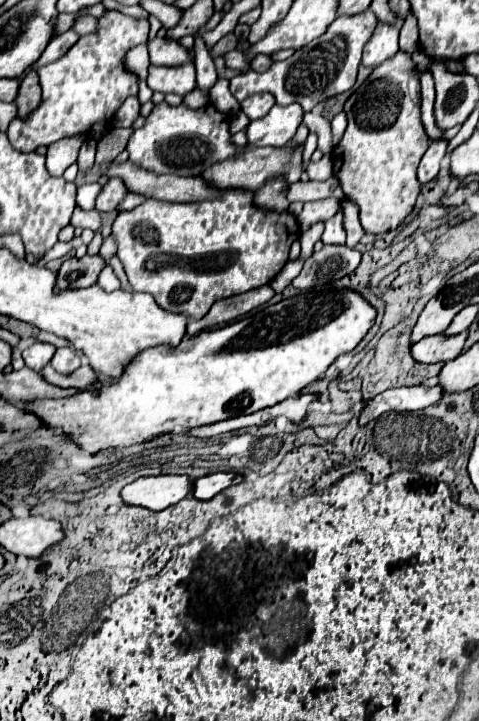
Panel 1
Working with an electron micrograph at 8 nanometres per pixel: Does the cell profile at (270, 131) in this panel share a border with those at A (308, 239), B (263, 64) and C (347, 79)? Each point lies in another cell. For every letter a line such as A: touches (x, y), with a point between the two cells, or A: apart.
A: apart
B: apart
C: touches (290, 104)

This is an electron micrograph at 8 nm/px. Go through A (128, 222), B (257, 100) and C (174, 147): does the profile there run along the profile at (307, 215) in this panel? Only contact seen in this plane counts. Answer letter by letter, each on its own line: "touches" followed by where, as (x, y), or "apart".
A: touches (298, 224)
B: apart
C: apart

